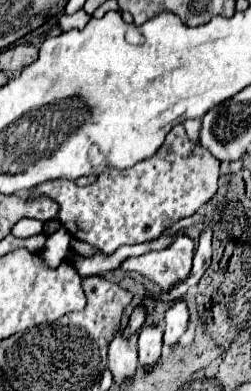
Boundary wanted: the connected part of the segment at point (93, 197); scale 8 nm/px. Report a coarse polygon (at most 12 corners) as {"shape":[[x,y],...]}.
{"shape":[[176,125],[88,187],[42,183],[72,237],[112,255],[216,195],[220,161]]}

